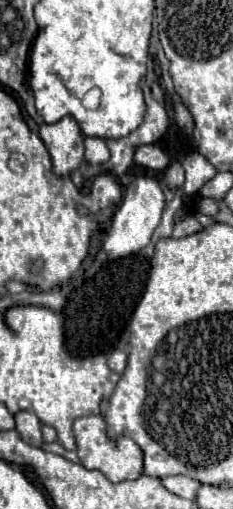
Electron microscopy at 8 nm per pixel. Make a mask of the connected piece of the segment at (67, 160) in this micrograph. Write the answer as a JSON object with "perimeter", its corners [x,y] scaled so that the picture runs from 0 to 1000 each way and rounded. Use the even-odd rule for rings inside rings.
{"perimeter":[[[283,228],[240,244],[172,248],[172,271],[223,306],[223,338],[240,346],[283,350],[361,318],[361,267],[318,232]]]}

